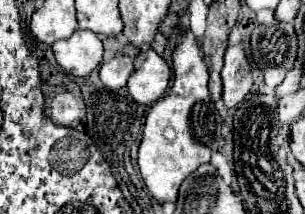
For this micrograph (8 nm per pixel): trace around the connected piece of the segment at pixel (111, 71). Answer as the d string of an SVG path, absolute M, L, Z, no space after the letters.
M120 54L120 56L114 56L114 58L106 60L100 66L100 80L106 88L118 90L118 88L126 86L132 72L134 72L132 58L128 54Z

